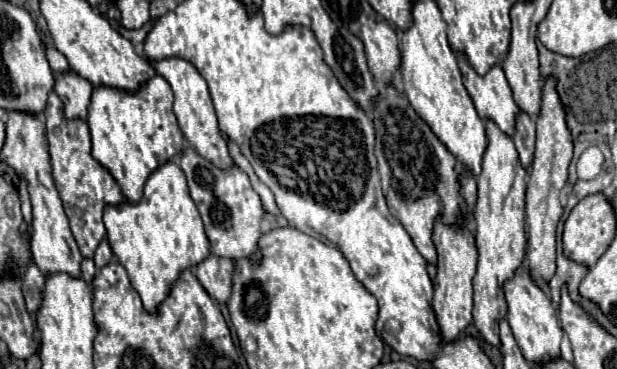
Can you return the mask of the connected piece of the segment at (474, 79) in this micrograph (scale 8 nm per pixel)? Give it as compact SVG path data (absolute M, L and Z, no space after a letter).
M458 53L458 65L462 71L464 87L472 97L478 115L482 119L492 119L506 135L512 137L518 105L512 99L512 89L504 77L502 67L494 65L486 75L478 75L462 53Z

